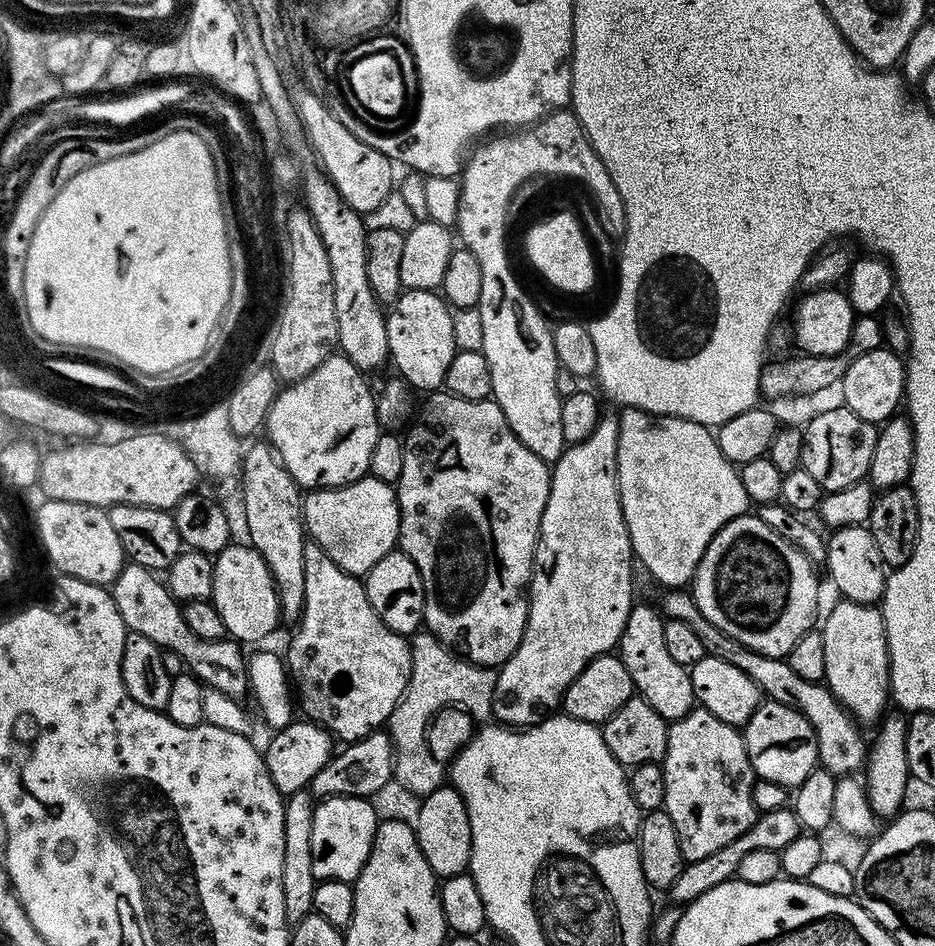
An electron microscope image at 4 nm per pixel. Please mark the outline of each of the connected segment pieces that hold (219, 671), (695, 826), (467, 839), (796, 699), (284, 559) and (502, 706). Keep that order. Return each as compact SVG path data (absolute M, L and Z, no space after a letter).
M128 562L111 583L112 600L118 606L118 614L122 614L124 627L129 632L137 632L150 638L150 642L154 642L164 652L178 654L178 658L184 660L185 669L209 689L233 698L247 697L250 692L248 670L245 653L240 653L241 645L231 638L198 638L198 634L194 634L194 630L186 626L181 605L169 592L167 583L156 576L159 575L146 566Z
M693 708L682 719L669 723L668 753L664 755L662 767L666 778L666 798L662 810L670 814L670 822L674 822L674 830L678 830L678 846L682 846L685 861L707 858L722 850L722 846L730 846L734 838L750 830L758 815L752 800L752 788L758 777L748 757L743 731L737 725L714 718L714 714L705 708Z
M442 786L419 801L414 827L418 846L430 862L430 870L437 878L462 876L469 871L472 862L472 835L470 814L466 814L466 802L457 788Z
M668 590L663 594L664 601L658 604L659 611L669 620L686 622L686 626L690 626L690 630L698 634L707 655L722 658L722 662L730 662L730 666L738 666L738 670L742 670L746 678L757 684L767 699L790 706L808 719L818 742L819 767L831 772L837 778L859 773L859 768L861 771L865 767L866 757L870 752L869 741L868 744L864 741L864 736L860 733L861 725L856 717L836 699L829 688L814 680L798 678L798 674L790 670L787 659L750 650L742 646L742 642L730 638L730 634L718 630L718 626L714 626L714 622L710 622L702 614L702 610L698 610L696 599L687 591Z
M267 442L247 445L238 479L240 488L244 491L247 543L255 548L258 554L262 554L262 558L268 563L268 569L276 583L281 621L285 625L295 625L304 612L306 598L306 529L302 489L285 470L276 449Z
M603 415L594 434L577 444L568 444L563 454L556 459L551 469L552 485L546 502L546 510L542 510L540 519L540 538L536 541L536 558L532 562L532 578L528 585L528 621L524 627L522 638L518 642L518 650L506 663L499 665L494 686L494 698L492 699L492 715L504 726L531 726L541 724L553 715L564 703L564 691L582 674L582 670L590 660L599 656L607 656L620 643L620 635L628 621L634 607L632 600L632 564L634 565L634 553L632 551L632 539L628 533L628 527L624 521L624 511L620 505L620 487L616 477L616 459L618 458L618 438L620 437L620 423L617 415Z

